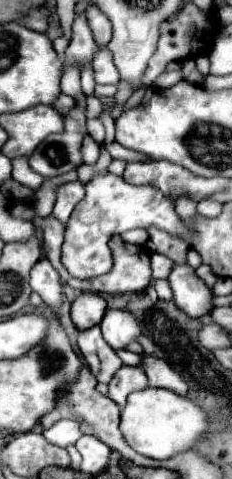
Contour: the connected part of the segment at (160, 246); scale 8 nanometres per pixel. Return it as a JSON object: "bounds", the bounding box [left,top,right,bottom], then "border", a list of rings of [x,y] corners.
{"bounds":[149,229,189,263],"border":[[[149,229],[149,239],[155,243],[155,251],[161,255],[167,255],[175,263],[185,263],[185,255],[189,251],[189,245],[185,241],[179,241],[177,237],[171,237],[169,233],[163,233],[159,229]]]}

